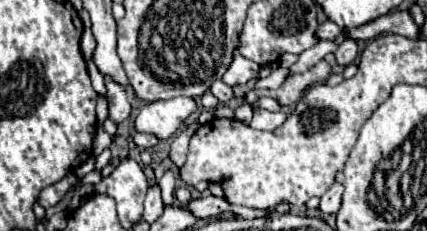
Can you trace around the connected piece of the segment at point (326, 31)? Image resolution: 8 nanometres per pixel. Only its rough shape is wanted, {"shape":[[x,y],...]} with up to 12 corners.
{"shape":[[327,20],[317,30],[321,40],[337,40],[343,28]]}

